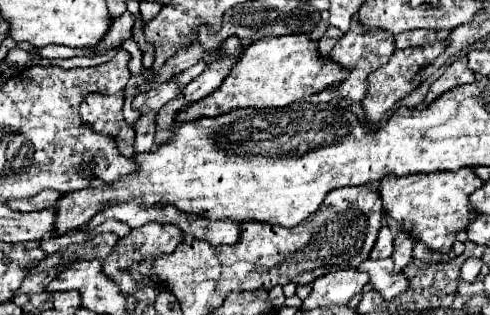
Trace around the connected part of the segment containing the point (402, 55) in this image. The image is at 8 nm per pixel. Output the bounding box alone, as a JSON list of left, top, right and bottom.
[361,39,447,125]

